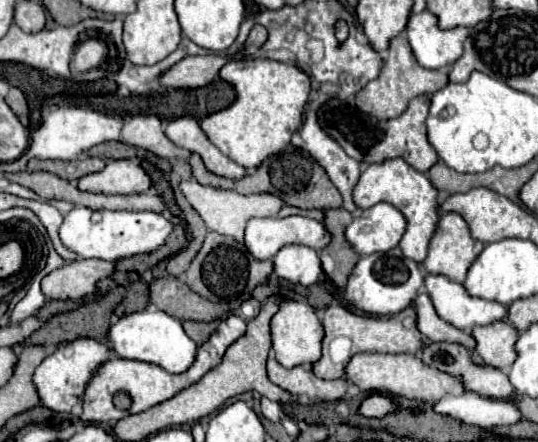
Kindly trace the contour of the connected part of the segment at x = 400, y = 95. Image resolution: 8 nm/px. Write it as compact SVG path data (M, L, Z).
M398 34L396 38L390 40L390 48L388 48L388 56L384 60L384 66L382 66L382 72L376 80L368 82L358 94L356 94L356 108L362 112L362 114L368 114L376 120L388 120L388 118L396 118L400 116L408 102L420 94L434 94L438 92L442 86L448 84L448 74L444 70L428 70L428 68L422 68L418 64L418 60L414 58L412 50L410 50L410 44L408 44L408 38L404 34Z

